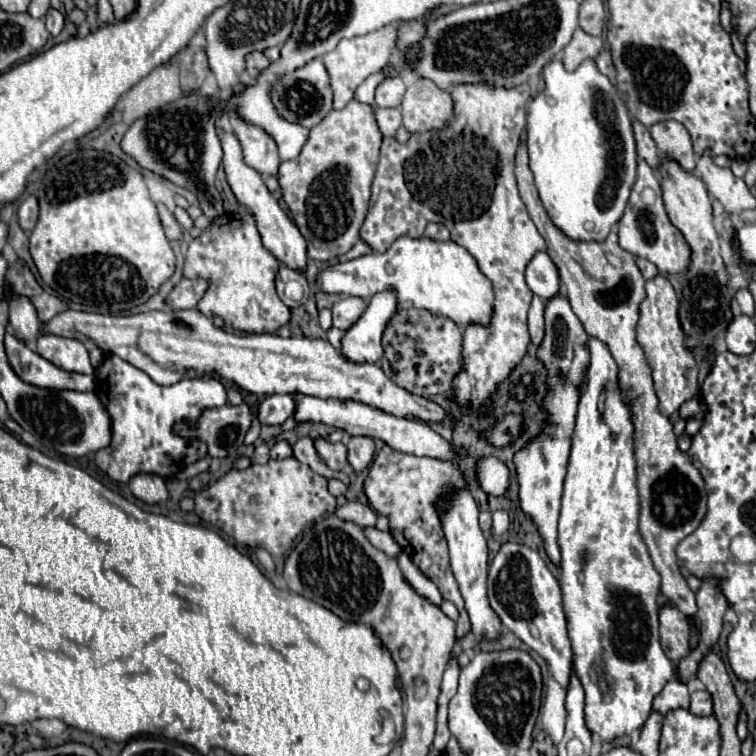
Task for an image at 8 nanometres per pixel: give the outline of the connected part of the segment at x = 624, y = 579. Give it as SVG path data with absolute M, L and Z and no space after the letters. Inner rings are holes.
M590 337L590 365L588 365L588 381L586 381L586 391L580 397L578 403L578 415L576 415L576 427L574 427L574 439L572 439L572 453L570 453L570 463L568 463L568 473L564 481L564 495L562 495L562 509L560 509L560 523L558 523L558 543L562 551L562 563L560 563L560 587L564 595L564 613L568 621L568 635L572 641L572 653L574 653L574 669L584 685L586 691L586 725L588 729L600 737L602 741L612 741L614 737L628 735L634 729L642 727L648 715L652 713L652 701L656 693L664 687L666 681L674 677L674 665L666 657L664 649L660 647L658 639L658 597L660 597L660 573L654 569L650 553L646 543L642 541L642 535L638 531L638 487L636 487L636 461L634 461L634 425L630 421L630 405L624 403L622 389L618 383L618 365L608 349L606 343L602 343L596 337ZM606 391L604 399L604 411L598 411L598 397L600 393Z

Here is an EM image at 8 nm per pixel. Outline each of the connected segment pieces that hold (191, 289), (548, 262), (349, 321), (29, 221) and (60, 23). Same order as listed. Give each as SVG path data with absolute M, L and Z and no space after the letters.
M182 277L180 283L168 293L166 305L172 309L194 309L196 303L202 299L204 289L208 289L206 281Z
M536 253L526 267L526 285L542 299L550 299L560 291L560 277L548 253Z
M342 297L338 303L332 305L334 327L342 331L350 329L360 319L364 309L366 309L366 301L362 297Z
M34 195L26 197L24 203L20 205L18 209L18 221L20 221L20 227L30 233L38 221L38 199Z
M48 9L46 17L44 17L44 23L46 23L46 29L50 31L50 35L58 35L64 27L64 15L56 9Z

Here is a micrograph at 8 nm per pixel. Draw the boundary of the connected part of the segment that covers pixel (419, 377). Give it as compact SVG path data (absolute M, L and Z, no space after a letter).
M398 309L382 335L384 355L380 367L386 377L398 387L420 395L430 397L438 393L448 393L452 389L452 377L460 369L460 341L462 333L458 325L440 315L432 315L426 309Z

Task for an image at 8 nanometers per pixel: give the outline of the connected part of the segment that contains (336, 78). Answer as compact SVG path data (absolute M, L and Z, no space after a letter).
M398 23L384 25L378 31L352 37L352 39L342 39L338 47L326 55L322 55L322 61L330 73L332 79L332 89L334 89L334 109L342 109L352 97L356 87L372 73L378 73L392 55L392 49L396 49L396 39L398 39Z

